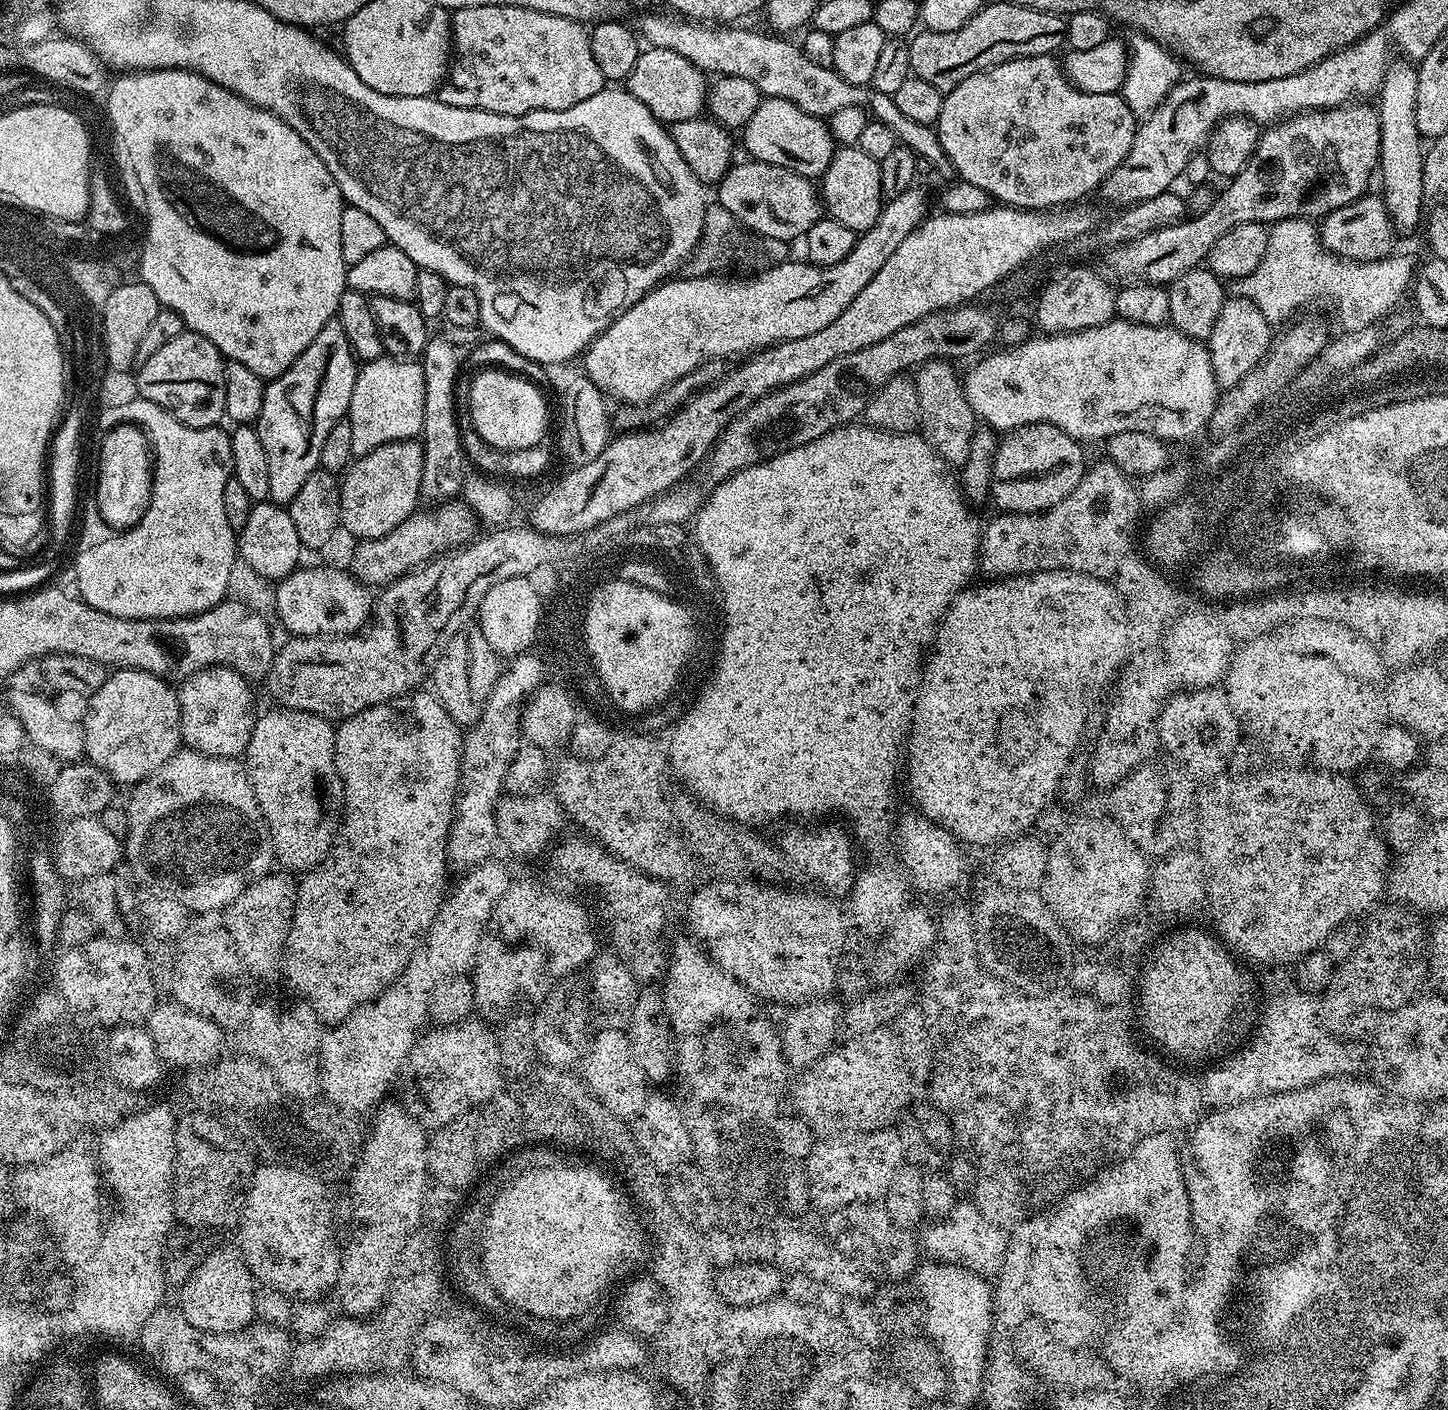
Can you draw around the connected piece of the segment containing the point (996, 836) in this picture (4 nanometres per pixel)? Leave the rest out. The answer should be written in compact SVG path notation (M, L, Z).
M1027 572L1021 576L1006 576L984 583L988 584L977 583L958 593L936 630L936 639L920 673L920 689L916 695L912 727L906 741L906 764L908 760L908 788L912 791L912 800L917 804L913 805L920 815L941 824L965 845L999 846L1025 835L1031 829L1028 827L1043 814L1052 795L1061 791L1065 777L1074 764L1072 755L1075 754L1076 747L1082 744L1087 715L1097 707L1099 700L1096 699L1103 694L1104 687L1113 683L1114 677L1129 659L1127 632L1130 613L1124 596L1108 580L1099 580L1097 576L1087 576L1081 572Z

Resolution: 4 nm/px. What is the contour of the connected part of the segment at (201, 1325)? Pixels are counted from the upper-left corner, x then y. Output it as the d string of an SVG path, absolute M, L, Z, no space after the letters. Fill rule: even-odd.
M221 1243L190 1274L188 1281L179 1285L180 1301L178 1307L182 1314L193 1326L203 1332L237 1332L253 1323L256 1311L254 1310L254 1294L258 1287L253 1280L252 1272L246 1266L244 1256L239 1247Z

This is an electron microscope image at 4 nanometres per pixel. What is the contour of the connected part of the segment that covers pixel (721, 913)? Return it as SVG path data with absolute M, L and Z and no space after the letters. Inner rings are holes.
M716 880L713 884L706 885L705 888L695 889L691 893L692 896L688 900L688 924L691 935L704 945L705 952L712 957L713 962L722 970L726 970L726 974L730 974L738 982L742 982L742 986L746 986L746 990L750 990L753 996L761 1001L769 1000L772 1004L788 1004L787 1006L795 1006L797 1004L809 1004L812 1000L828 998L833 995L836 986L836 975L838 974L838 962L842 954L842 946L844 945L844 937L846 935L846 927L844 928L844 920L846 924L846 916L840 913L840 908L835 899L827 898L825 895L811 896L808 892L796 892L800 890L789 890L784 886L773 886L771 884L758 884L755 882L745 882L743 880Z

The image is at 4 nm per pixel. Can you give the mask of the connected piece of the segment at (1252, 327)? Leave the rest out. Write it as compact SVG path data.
M1233 295L1225 299L1222 310L1218 310L1218 322L1214 322L1214 330L1209 334L1206 347L1210 354L1210 362L1214 366L1214 374L1221 389L1234 387L1268 352L1274 335L1273 325L1268 319L1244 296Z

